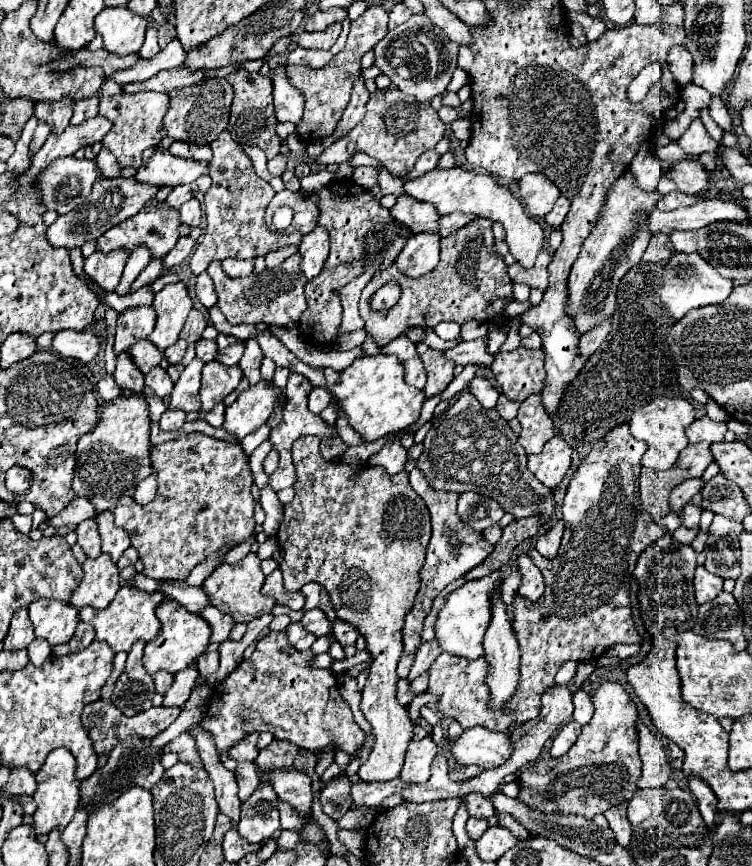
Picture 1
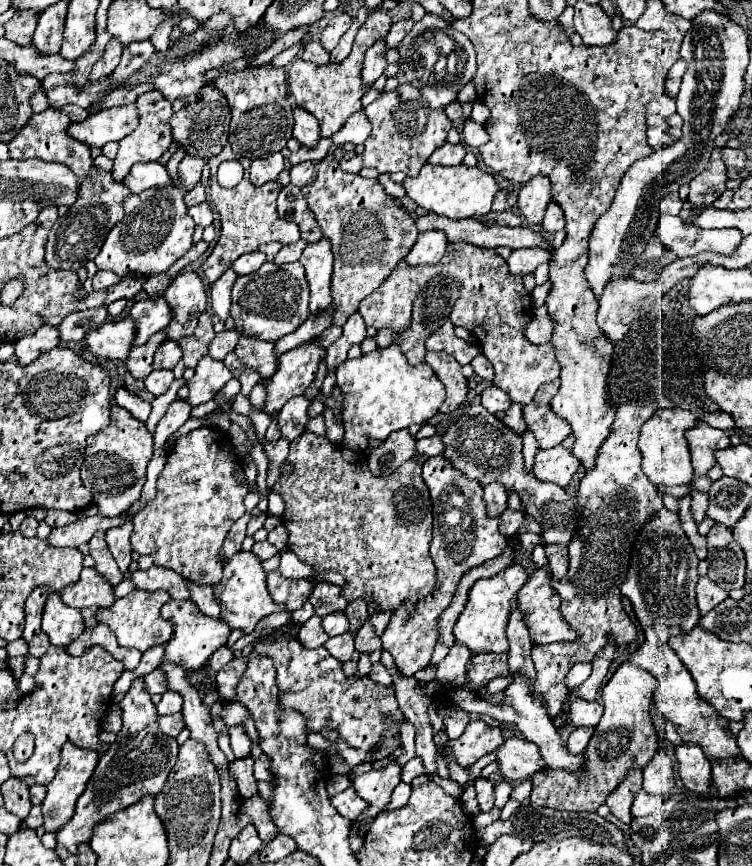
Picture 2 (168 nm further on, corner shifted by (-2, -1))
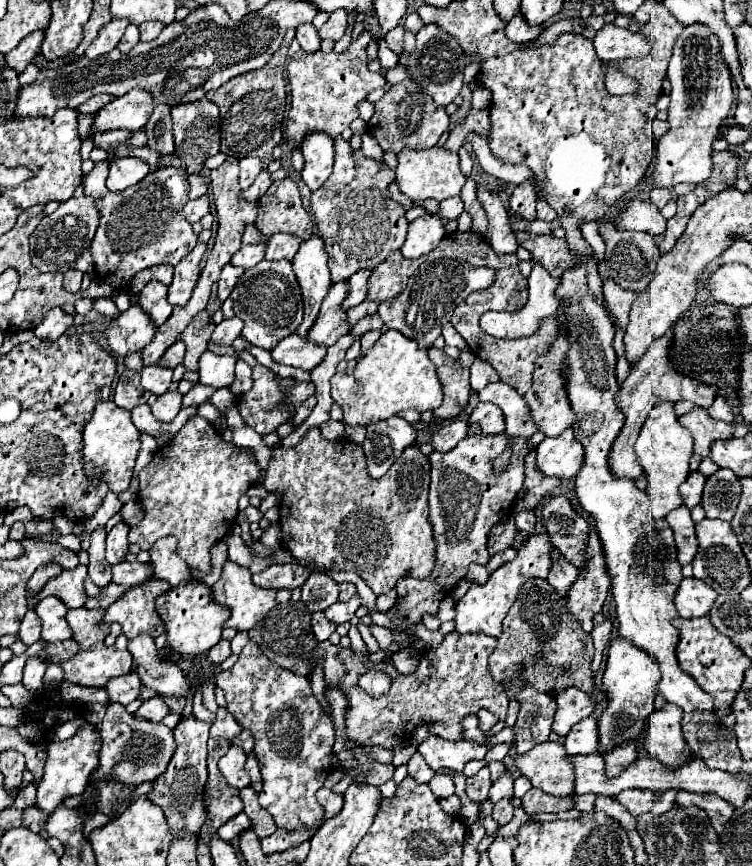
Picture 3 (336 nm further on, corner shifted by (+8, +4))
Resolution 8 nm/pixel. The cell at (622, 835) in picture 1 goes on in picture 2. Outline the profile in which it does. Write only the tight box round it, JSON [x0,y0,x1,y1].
[606,770,642,824]

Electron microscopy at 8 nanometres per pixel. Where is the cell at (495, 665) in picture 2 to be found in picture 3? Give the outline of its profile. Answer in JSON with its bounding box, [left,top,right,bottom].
[312,631,508,749]

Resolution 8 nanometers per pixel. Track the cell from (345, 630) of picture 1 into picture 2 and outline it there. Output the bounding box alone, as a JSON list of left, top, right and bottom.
[346,600,368,630]

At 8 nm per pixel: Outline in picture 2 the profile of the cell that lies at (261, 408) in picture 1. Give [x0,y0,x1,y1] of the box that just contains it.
[260,342,326,414]

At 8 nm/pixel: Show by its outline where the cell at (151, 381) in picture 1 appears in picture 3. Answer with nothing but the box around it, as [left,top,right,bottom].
[140,365,172,395]

